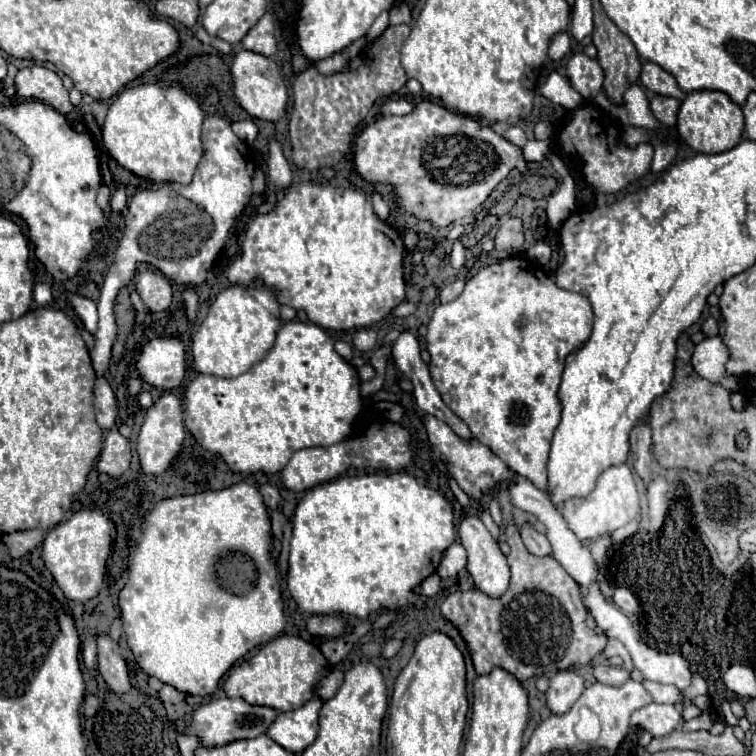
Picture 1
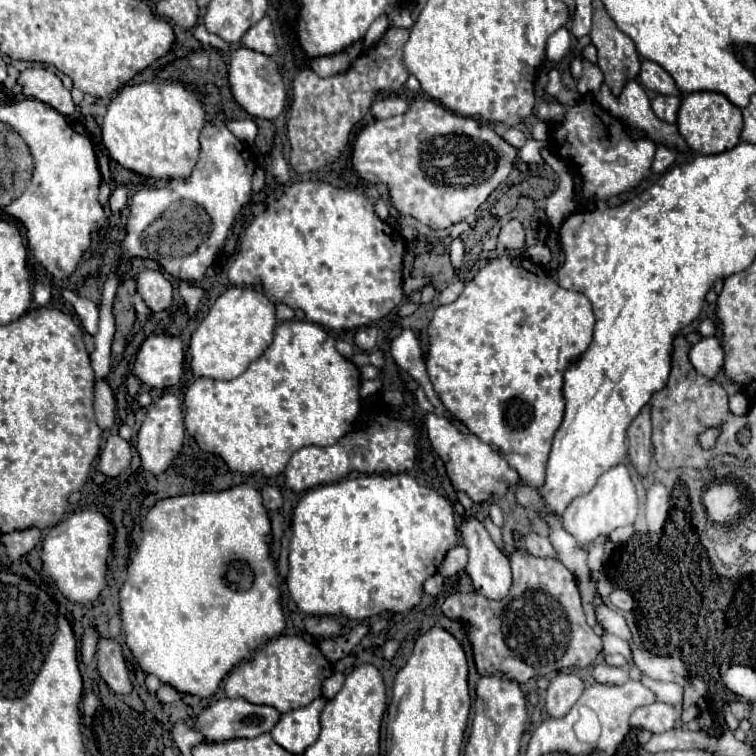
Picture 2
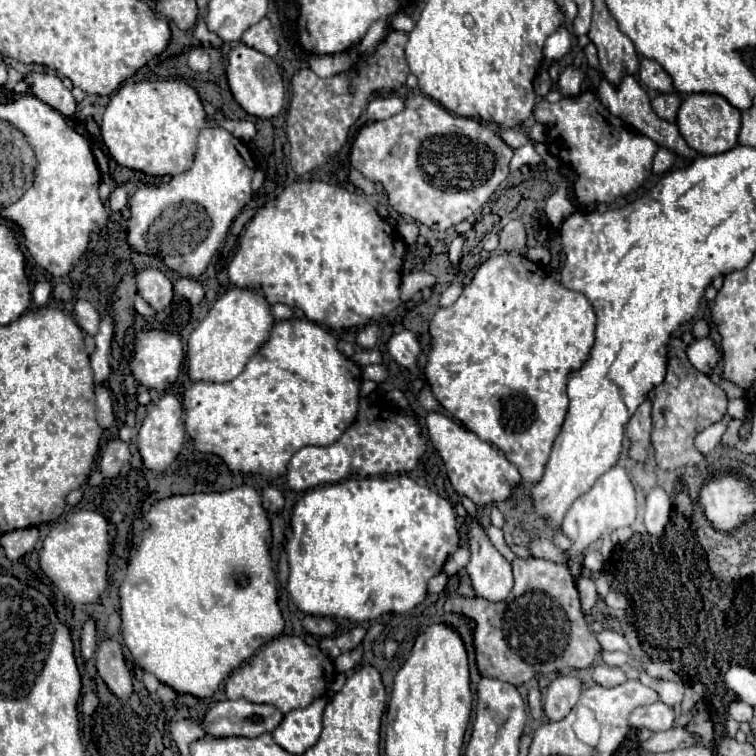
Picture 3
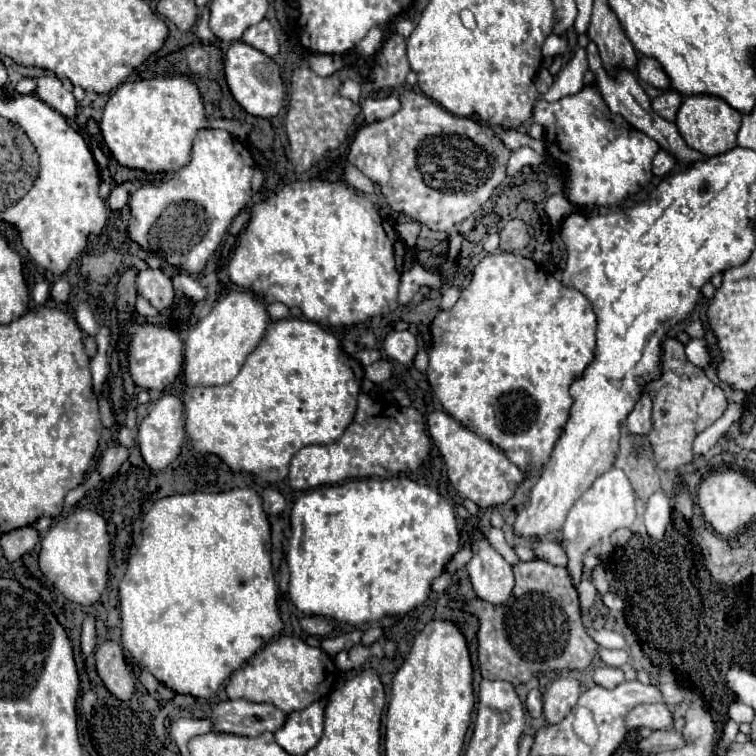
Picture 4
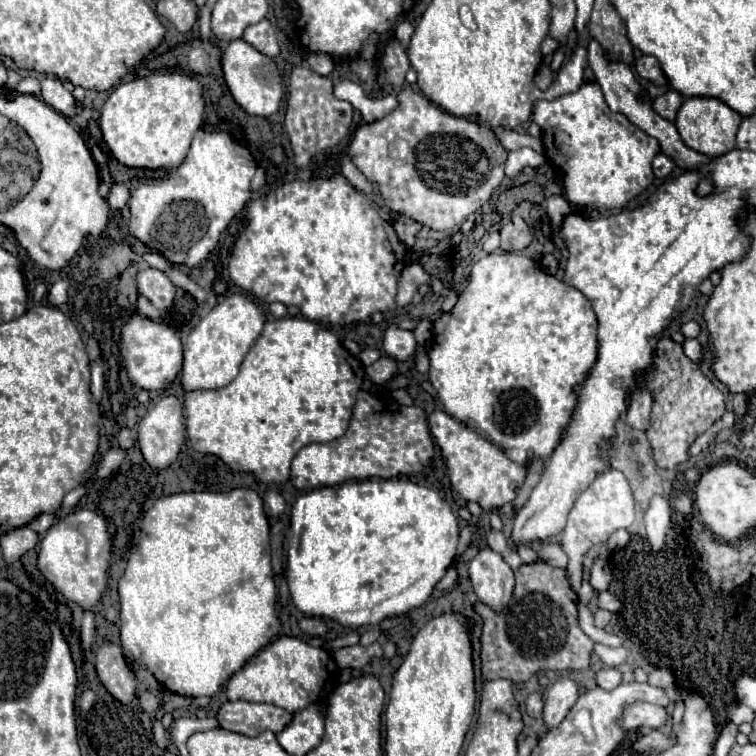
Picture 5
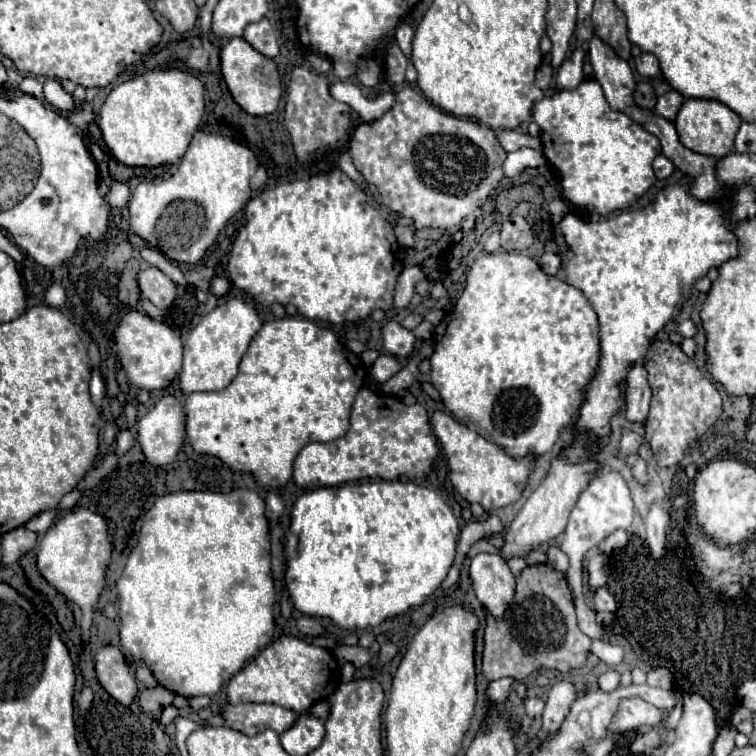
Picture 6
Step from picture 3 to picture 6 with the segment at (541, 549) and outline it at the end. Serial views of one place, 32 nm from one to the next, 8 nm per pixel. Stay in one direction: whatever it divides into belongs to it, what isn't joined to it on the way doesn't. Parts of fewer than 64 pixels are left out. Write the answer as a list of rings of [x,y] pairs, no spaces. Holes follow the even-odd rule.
[[[550,546],[548,550],[546,550],[546,554],[548,554],[548,564],[554,568],[554,570],[558,570],[558,572],[562,572],[562,574],[566,574],[568,572],[568,556],[564,554],[564,552],[560,552],[560,548],[556,548],[556,546]]]

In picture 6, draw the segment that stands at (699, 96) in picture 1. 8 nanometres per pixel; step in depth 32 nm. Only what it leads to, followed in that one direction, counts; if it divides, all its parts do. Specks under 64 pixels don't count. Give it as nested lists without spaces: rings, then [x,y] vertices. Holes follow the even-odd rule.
[[[690,98],[682,104],[674,124],[676,124],[676,132],[678,132],[680,142],[686,148],[690,148],[692,152],[706,154],[706,156],[712,156],[712,158],[726,158],[728,154],[734,152],[734,136],[736,136],[740,124],[742,124],[742,120],[736,112],[732,112],[722,102]]]

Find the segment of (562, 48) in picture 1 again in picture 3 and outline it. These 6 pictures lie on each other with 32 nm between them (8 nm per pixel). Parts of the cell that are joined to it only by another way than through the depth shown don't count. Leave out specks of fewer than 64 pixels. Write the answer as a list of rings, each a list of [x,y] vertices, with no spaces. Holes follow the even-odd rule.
[[[558,28],[552,36],[548,36],[544,44],[544,56],[550,60],[560,60],[570,48],[570,36],[566,28]]]

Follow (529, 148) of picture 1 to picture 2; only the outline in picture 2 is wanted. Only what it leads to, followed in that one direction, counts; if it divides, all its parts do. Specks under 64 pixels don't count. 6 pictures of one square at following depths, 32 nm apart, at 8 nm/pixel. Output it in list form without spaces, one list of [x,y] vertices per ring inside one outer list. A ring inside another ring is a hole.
[[[528,140],[520,150],[518,150],[518,156],[516,156],[516,160],[514,160],[514,168],[518,168],[522,162],[524,164],[538,164],[538,162],[542,162],[542,156],[540,156],[540,148],[542,148],[544,144],[542,142],[536,142],[536,140]]]

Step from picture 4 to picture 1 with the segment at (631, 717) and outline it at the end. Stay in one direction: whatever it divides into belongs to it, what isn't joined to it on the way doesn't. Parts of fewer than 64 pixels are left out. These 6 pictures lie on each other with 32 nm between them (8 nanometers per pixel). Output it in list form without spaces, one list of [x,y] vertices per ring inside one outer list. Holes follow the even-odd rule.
[[[648,704],[644,708],[638,708],[632,714],[632,726],[642,726],[654,736],[662,736],[672,732],[678,722],[682,722],[682,716],[676,706],[672,704]]]

